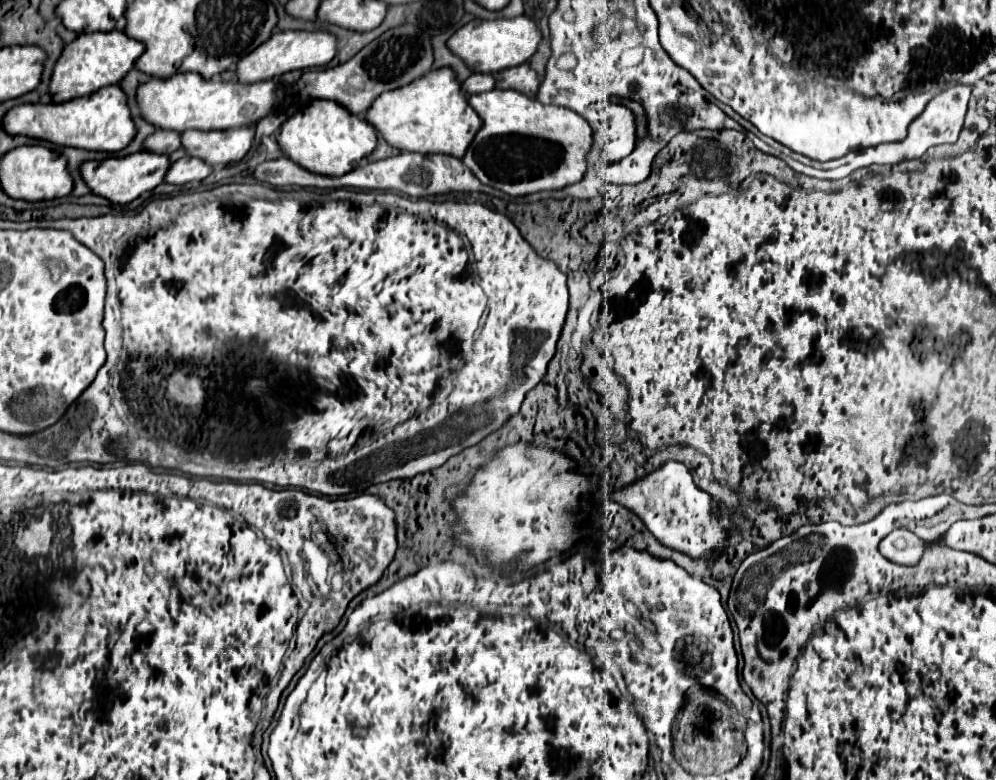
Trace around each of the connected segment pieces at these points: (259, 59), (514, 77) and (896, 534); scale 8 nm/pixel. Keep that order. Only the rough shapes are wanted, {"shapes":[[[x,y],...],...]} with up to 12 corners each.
{"shapes":[[[276,31],[238,61],[244,83],[328,65],[338,37]],[[530,63],[496,73],[496,89],[534,97],[540,81]],[[896,529],[880,543],[880,553],[898,565],[916,565],[924,541]]]}

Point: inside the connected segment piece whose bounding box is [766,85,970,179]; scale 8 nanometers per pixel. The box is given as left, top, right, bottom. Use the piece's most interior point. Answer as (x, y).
(942, 120)

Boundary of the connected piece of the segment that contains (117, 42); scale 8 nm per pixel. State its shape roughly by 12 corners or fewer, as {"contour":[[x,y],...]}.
{"contour":[[78,35],[56,63],[56,103],[120,83],[146,45]]}

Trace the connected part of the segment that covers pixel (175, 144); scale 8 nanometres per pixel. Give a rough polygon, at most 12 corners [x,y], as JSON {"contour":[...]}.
{"contour":[[160,129],[146,139],[146,151],[166,153],[182,147],[180,131]]}

